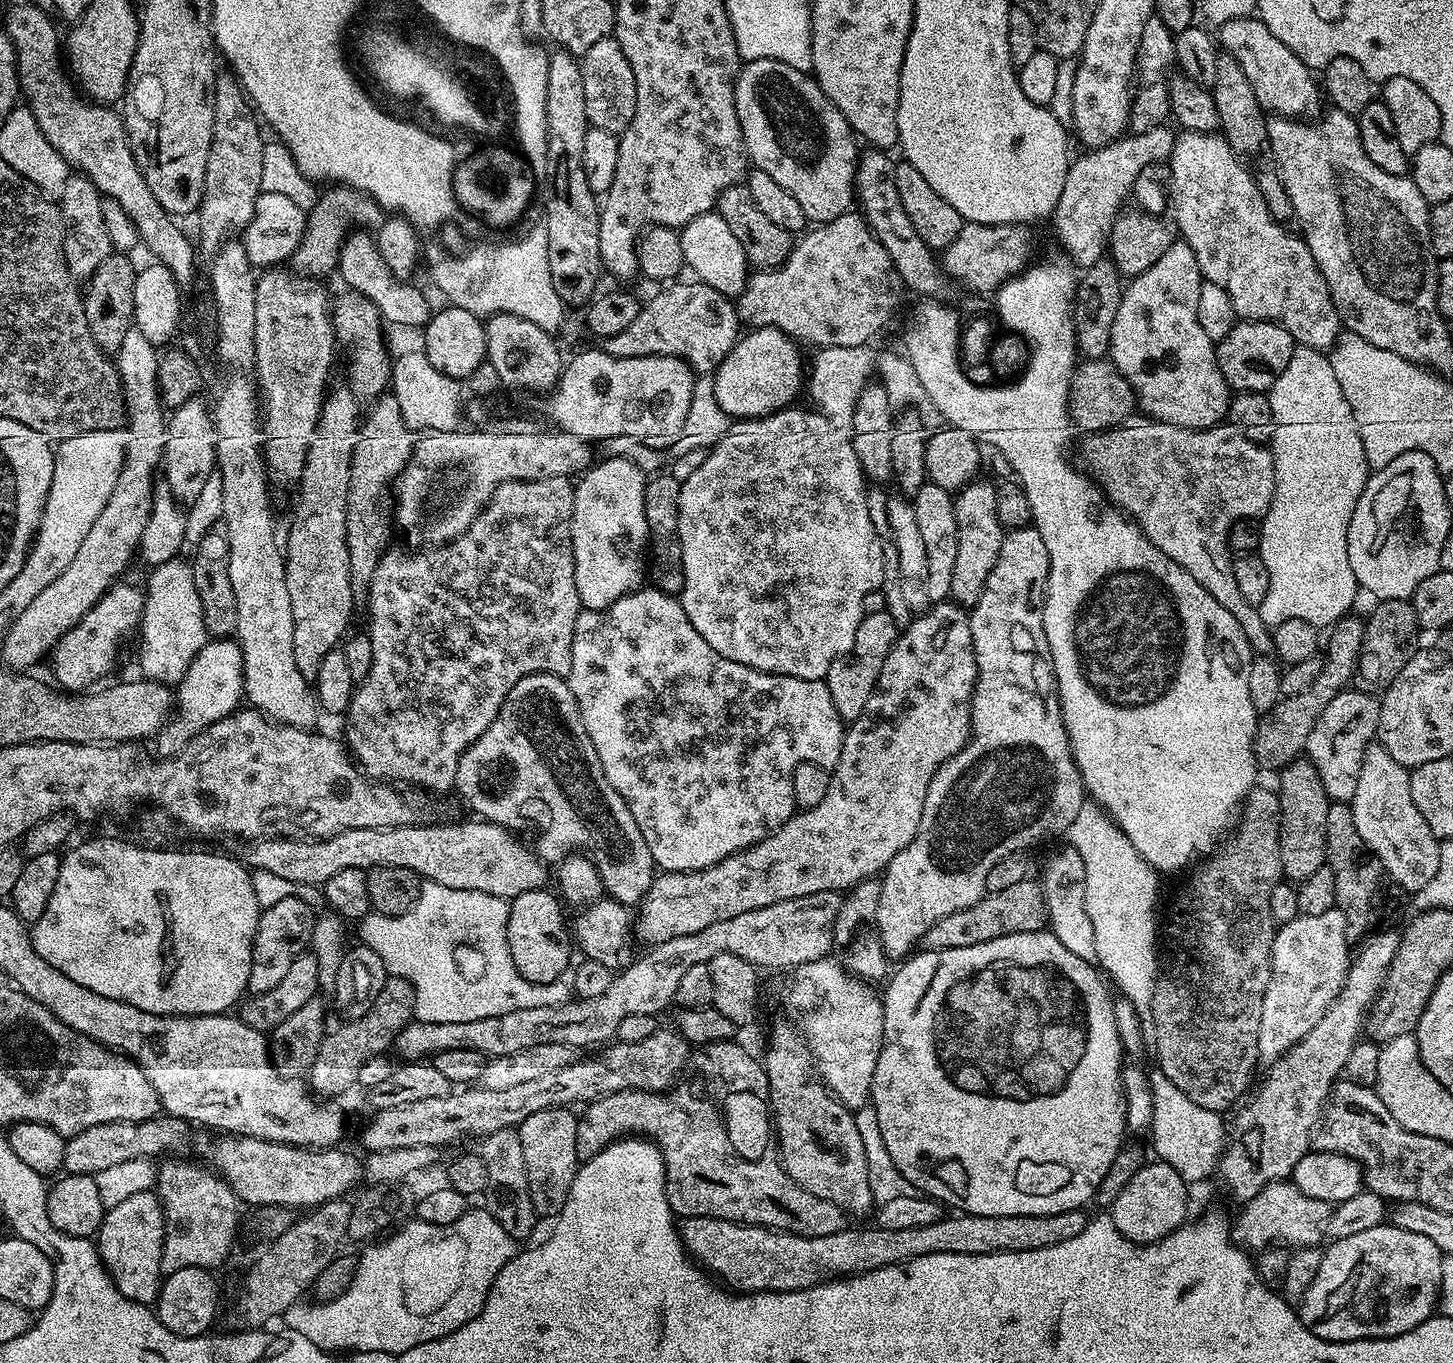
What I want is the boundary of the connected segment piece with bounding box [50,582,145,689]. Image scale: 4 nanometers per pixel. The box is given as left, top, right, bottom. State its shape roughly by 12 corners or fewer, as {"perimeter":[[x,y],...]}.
{"perimeter":[[113,584],[52,649],[52,676],[95,685],[141,627],[145,589]]}

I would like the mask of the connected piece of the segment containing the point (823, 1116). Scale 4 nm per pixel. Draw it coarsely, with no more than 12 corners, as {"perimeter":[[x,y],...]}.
{"perimeter":[[795,1023],[762,1056],[779,1158],[798,1186],[871,1213],[864,1136],[814,1078]]}

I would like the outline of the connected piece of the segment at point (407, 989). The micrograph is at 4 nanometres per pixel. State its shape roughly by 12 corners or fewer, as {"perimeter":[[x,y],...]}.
{"perimeter":[[390,978],[356,1020],[325,1035],[310,1069],[317,1097],[340,1096],[414,1016]]}

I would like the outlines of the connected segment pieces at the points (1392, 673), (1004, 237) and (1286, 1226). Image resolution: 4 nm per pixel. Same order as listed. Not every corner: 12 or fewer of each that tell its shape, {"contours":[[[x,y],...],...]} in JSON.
{"contours":[[[1411,599],[1366,616],[1358,680],[1389,688],[1421,647]],[[964,223],[943,249],[953,281],[995,293],[1029,267],[1023,224]],[[1288,1180],[1270,1182],[1240,1212],[1241,1248],[1310,1248],[1333,1205]]]}

